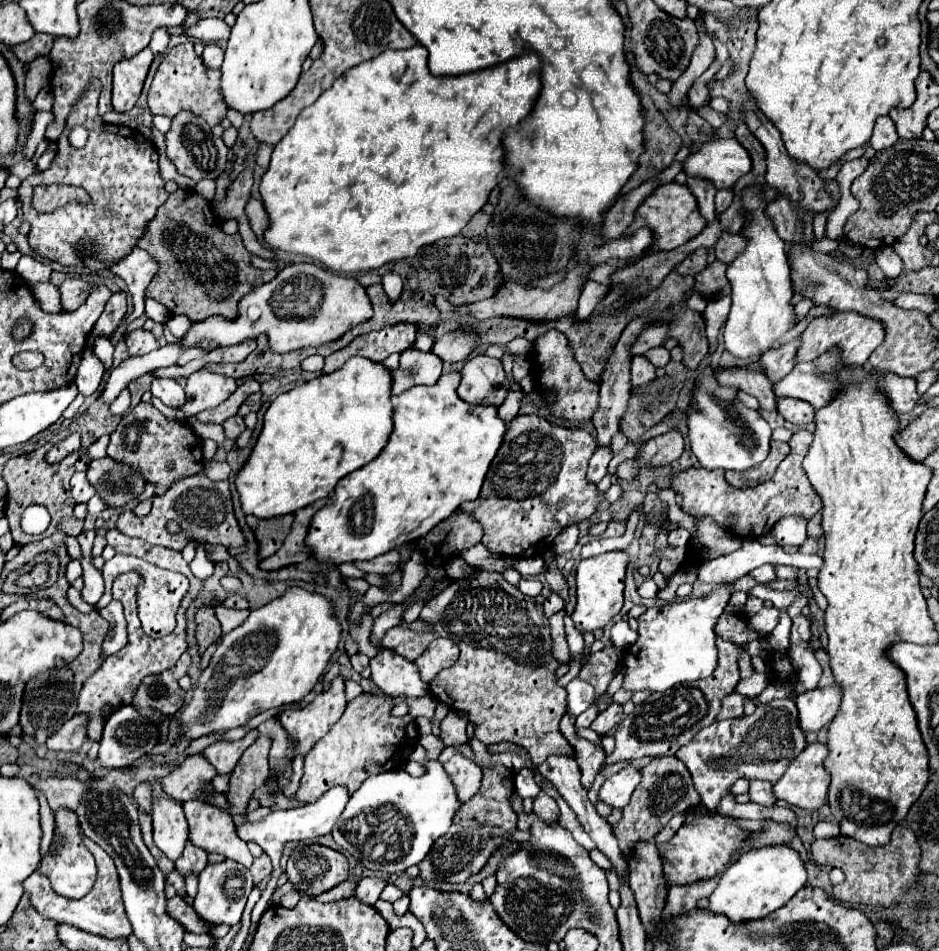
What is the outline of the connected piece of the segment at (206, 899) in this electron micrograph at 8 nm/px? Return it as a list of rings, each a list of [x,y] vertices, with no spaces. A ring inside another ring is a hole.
[[[223,861],[223,863],[215,863],[215,865],[207,865],[201,873],[199,873],[199,893],[193,901],[193,907],[197,911],[197,915],[209,923],[209,925],[237,925],[241,921],[247,897],[253,889],[253,879],[249,869],[245,869],[243,865],[237,865],[235,861]]]

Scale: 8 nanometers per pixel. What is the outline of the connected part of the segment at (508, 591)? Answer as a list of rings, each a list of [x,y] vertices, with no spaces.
[[[481,571],[477,575],[455,579],[447,585],[439,595],[435,595],[419,613],[419,619],[431,625],[429,631],[413,631],[409,627],[391,627],[387,635],[381,639],[381,645],[397,651],[405,659],[417,659],[427,645],[437,637],[447,637],[459,647],[459,661],[449,669],[443,669],[431,681],[431,695],[447,703],[449,707],[457,707],[459,711],[469,713],[469,721],[473,723],[475,737],[485,745],[495,745],[501,741],[515,743],[523,747],[535,765],[541,765],[549,753],[565,753],[573,755],[573,747],[559,733],[559,721],[567,711],[567,691],[555,681],[555,669],[559,663],[551,657],[551,635],[549,621],[543,615],[541,603],[525,597],[517,587],[509,585],[501,573]]]

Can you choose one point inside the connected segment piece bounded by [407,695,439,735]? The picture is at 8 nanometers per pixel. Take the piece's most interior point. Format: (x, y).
(425, 706)

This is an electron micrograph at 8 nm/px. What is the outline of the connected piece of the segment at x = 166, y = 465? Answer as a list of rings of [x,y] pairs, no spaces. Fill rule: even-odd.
[[[139,403],[135,409],[123,415],[119,427],[111,433],[107,455],[117,463],[127,465],[133,473],[141,475],[145,483],[153,483],[155,495],[161,495],[165,489],[169,489],[169,485],[177,477],[195,475],[203,469],[201,445],[203,445],[203,439],[199,435],[195,437],[191,425],[183,421],[167,419],[163,413],[153,409],[151,403]],[[195,441],[197,441],[197,447],[195,447]]]

